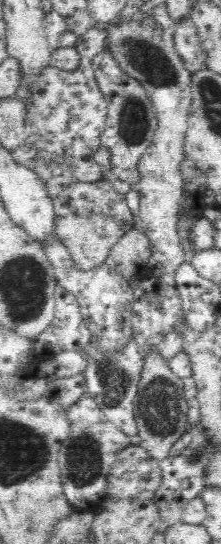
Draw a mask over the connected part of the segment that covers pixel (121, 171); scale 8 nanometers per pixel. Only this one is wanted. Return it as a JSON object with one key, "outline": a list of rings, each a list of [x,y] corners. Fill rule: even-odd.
{"outline":[[[104,48],[92,59],[92,66],[103,98],[109,103],[106,127],[101,133],[100,140],[101,146],[111,152],[110,175],[130,185],[139,183],[141,174],[137,172],[136,167],[141,154],[152,145],[157,129],[157,114],[153,110],[153,101],[144,86],[120,68],[118,61],[108,49]]]}

